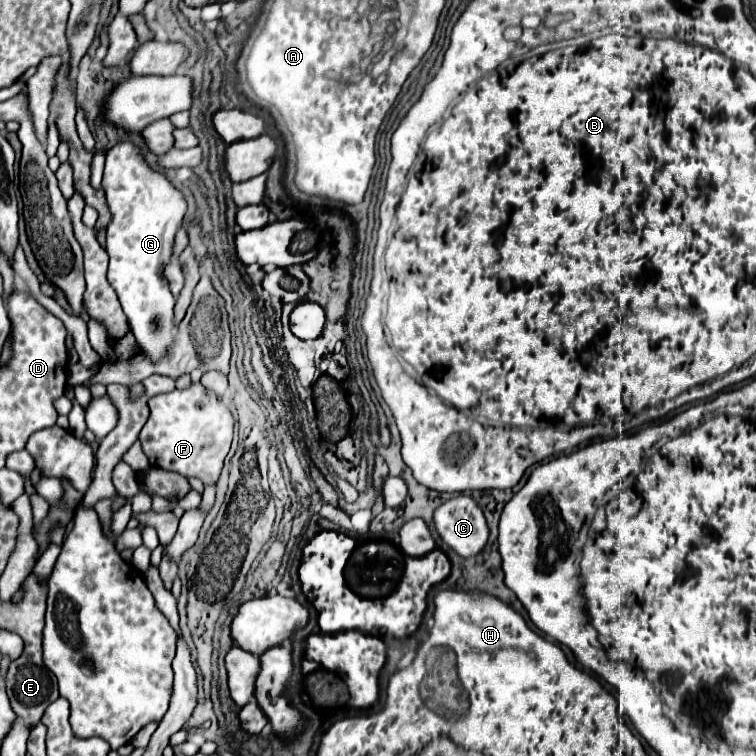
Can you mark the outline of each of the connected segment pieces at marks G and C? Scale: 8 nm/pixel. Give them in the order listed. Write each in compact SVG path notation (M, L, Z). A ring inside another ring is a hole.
M130 142L108 150L102 188L112 210L112 222L106 230L106 252L110 256L106 278L118 294L140 350L156 360L168 352L176 332L172 324L176 298L168 290L168 282L164 282L162 268L170 262L174 234L182 224L186 200L162 172L148 168L138 148Z
M454 496L434 510L434 528L462 558L476 556L488 542L488 526L480 506L470 496Z

